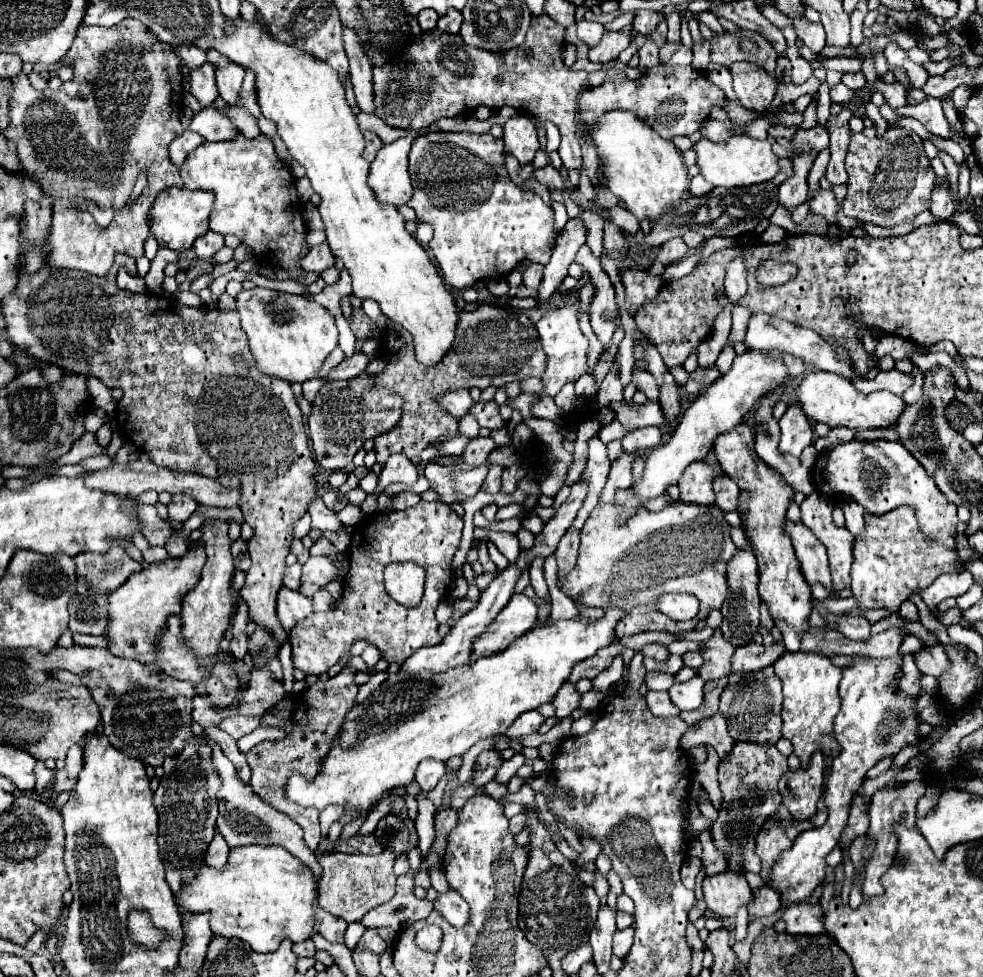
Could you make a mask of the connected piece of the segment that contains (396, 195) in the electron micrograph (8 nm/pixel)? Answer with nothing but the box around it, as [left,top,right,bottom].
[369,136,413,208]

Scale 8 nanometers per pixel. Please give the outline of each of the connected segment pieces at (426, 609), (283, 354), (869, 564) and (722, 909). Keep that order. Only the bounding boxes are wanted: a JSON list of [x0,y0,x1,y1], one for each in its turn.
[[291,500,463,676],[235,286,337,382],[851,504,963,612],[701,872,753,918]]

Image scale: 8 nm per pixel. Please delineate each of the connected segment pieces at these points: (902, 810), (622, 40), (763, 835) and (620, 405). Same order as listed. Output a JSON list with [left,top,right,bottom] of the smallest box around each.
[[863,782,925,902],[589,32,629,62],[755,820,791,884],[609,402,663,432]]

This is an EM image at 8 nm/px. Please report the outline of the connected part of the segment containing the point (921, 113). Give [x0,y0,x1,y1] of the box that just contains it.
[895,96,949,138]

